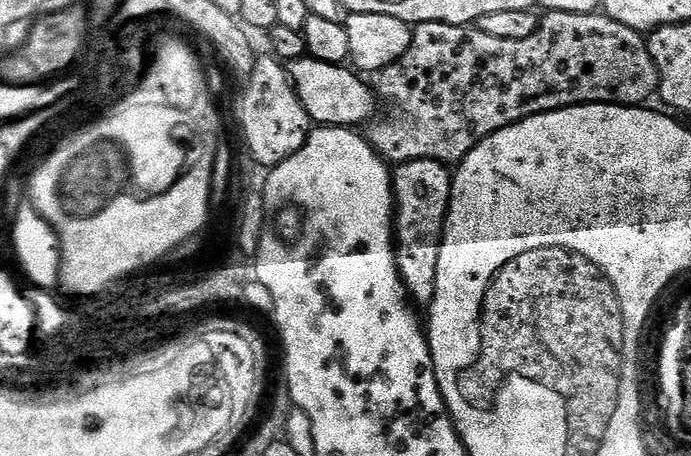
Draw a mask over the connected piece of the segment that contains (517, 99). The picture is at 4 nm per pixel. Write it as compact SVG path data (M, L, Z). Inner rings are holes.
M549 12L541 19L538 30L534 30L534 34L530 34L530 38L522 38L518 42L510 42L510 38L493 38L491 34L482 34L482 30L466 24L447 24L446 22L417 24L412 28L412 41L406 54L402 54L402 58L398 58L398 62L390 62L390 66L375 72L371 77L370 87L375 93L377 101L383 107L385 104L388 109L385 110L384 116L380 114L368 120L362 135L368 141L369 146L385 162L395 166L415 160L437 160L449 166L456 166L466 158L466 154L470 154L470 150L474 150L476 144L481 144L486 137L493 136L498 130L516 124L528 116L537 116L543 112L553 112L563 108L573 108L579 104L647 105L648 99L657 95L660 87L660 71L650 54L647 39L641 33L635 32L630 26L622 26L622 22L614 22L614 18L600 12L591 12L590 14Z

